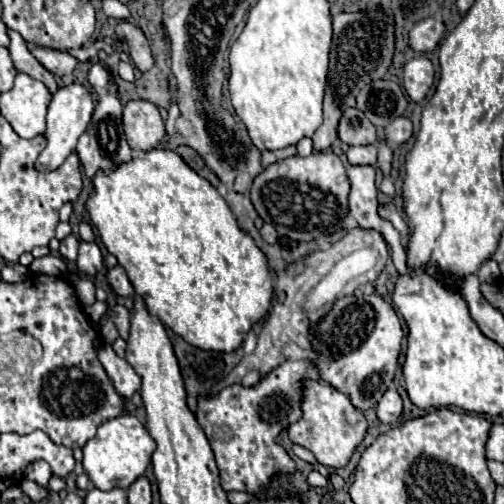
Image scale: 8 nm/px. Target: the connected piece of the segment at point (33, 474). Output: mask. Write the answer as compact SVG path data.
M36 460L36 462L32 462L32 464L26 468L24 474L26 474L26 478L30 478L30 480L42 484L42 486L46 486L48 480L50 480L50 476L52 476L52 470L50 470L48 462Z

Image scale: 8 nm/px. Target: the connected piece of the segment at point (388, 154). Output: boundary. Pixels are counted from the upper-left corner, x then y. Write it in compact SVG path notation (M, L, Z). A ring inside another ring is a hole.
M378 140L378 166L382 168L384 176L390 174L390 162L392 162L392 150L388 148L388 144L384 140Z

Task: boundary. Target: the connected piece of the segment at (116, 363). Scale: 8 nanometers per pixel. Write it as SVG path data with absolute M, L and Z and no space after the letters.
M104 344L100 350L98 350L98 360L100 364L104 366L108 378L112 380L112 386L114 390L122 396L122 398L130 398L138 388L140 388L140 376L134 372L134 368L124 360L120 358L110 344Z

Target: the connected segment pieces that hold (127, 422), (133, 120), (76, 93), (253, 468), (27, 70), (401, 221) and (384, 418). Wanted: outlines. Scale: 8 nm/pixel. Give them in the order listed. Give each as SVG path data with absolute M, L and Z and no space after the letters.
M122 414L116 416L108 422L104 422L96 436L90 438L86 442L84 450L84 458L82 458L82 466L84 472L88 474L90 482L100 488L100 490L112 490L112 488L128 488L136 478L140 478L146 470L146 466L150 464L150 456L154 452L156 444L152 440L152 436L148 434L148 430L142 426L142 422L130 414Z
M132 100L124 106L124 134L132 150L146 152L164 138L164 120L158 108L146 100Z
M74 82L70 86L64 86L60 88L54 96L52 96L52 102L48 106L48 130L46 130L46 148L40 152L38 160L36 160L36 170L44 170L44 172L50 172L50 170L56 170L62 166L62 162L74 152L76 148L76 142L78 142L78 136L88 128L88 122L92 118L92 112L94 112L94 100L90 98L88 90Z
M300 360L300 362L284 362L282 366L274 368L270 374L266 374L258 384L246 388L242 384L232 384L226 386L222 392L218 392L212 398L198 398L198 408L196 408L196 418L202 430L206 432L210 446L216 456L216 464L220 470L222 478L222 488L226 492L238 490L238 492L252 492L260 494L262 490L268 488L272 476L276 474L294 474L296 472L296 462L288 456L288 452L276 442L276 436L288 428L288 424L300 420L300 400L302 400L302 380L308 378L308 370L312 370L310 360Z
M8 30L8 36L10 36L10 56L12 56L16 70L32 76L34 80L40 80L50 92L56 92L58 84L56 84L54 76L48 70L44 70L44 66L40 66L40 62L36 62L36 58L26 48L26 42L22 40L22 36L14 30Z
M382 206L382 208L378 210L378 214L394 224L394 228L402 234L402 244L406 246L406 244L408 244L408 238L410 238L410 228L408 228L408 224L406 224L406 214L404 214L404 210L402 210L400 206Z
M396 388L386 390L386 394L382 396L382 400L376 406L376 416L382 424L396 424L398 418L402 414L402 400L396 392Z

